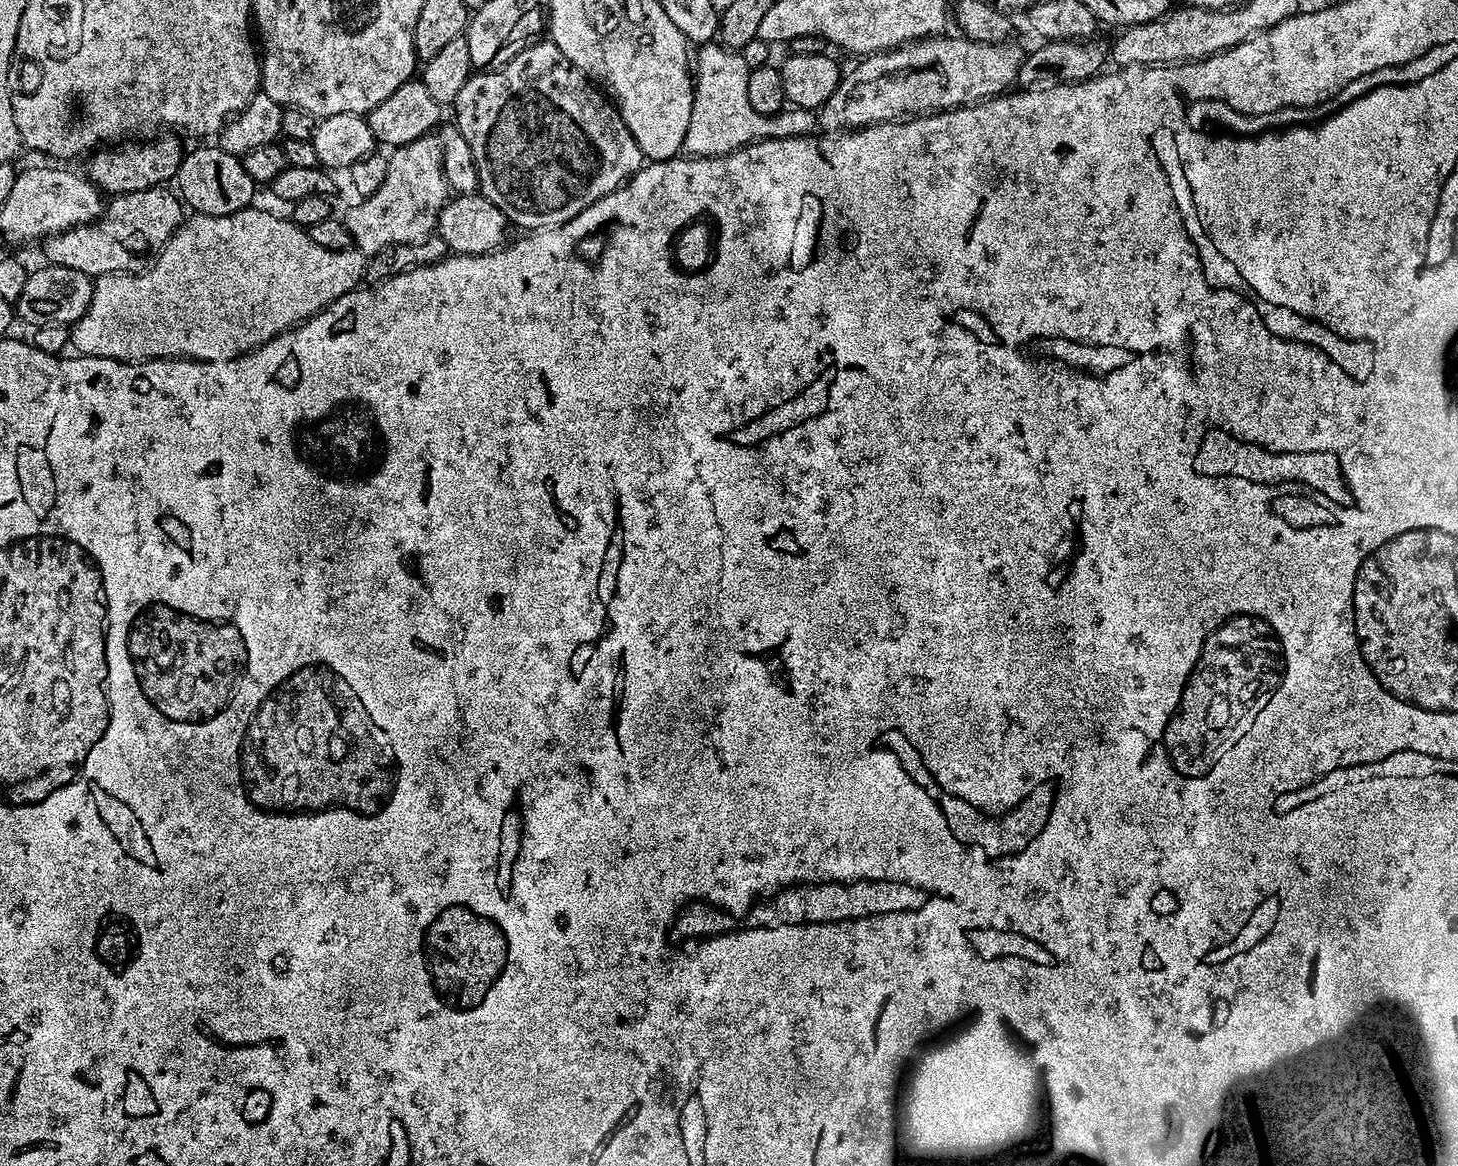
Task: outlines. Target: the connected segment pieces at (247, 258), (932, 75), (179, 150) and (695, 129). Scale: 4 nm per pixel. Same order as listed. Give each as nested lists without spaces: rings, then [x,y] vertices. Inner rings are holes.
[[[249,206],[229,216],[201,216],[192,214],[180,225],[166,242],[166,246],[156,257],[151,268],[145,268],[143,272],[115,272],[105,276],[95,277],[92,286],[92,297],[90,306],[82,318],[70,328],[70,344],[79,355],[97,356],[98,358],[110,358],[111,360],[122,360],[125,362],[143,362],[145,360],[159,360],[161,358],[187,358],[189,360],[232,360],[256,348],[262,347],[270,342],[278,334],[296,327],[298,324],[309,320],[315,312],[320,312],[328,304],[334,303],[342,298],[347,292],[355,292],[361,287],[364,279],[364,271],[368,265],[368,257],[355,248],[347,248],[339,252],[336,248],[318,246],[314,238],[308,236],[307,231],[298,224],[293,224],[291,219],[275,216],[272,212],[263,212],[257,206]]]
[[[937,34],[925,36],[923,40],[911,40],[901,48],[889,52],[876,52],[863,57],[852,69],[840,77],[840,85],[830,94],[826,103],[818,109],[821,129],[824,132],[839,132],[867,128],[870,124],[899,122],[913,116],[923,116],[950,108],[963,108],[966,104],[979,104],[994,96],[1007,93],[1016,84],[1016,76],[1024,61],[1025,49],[1013,42],[991,44],[966,40],[959,34]]]
[[[160,135],[140,142],[144,144],[124,142],[119,146],[109,147],[107,150],[97,150],[91,153],[87,157],[86,175],[88,179],[104,194],[123,194],[167,185],[175,177],[178,166],[184,161],[186,148],[180,145],[179,138],[181,139],[181,137],[179,135]]]
[[[719,42],[699,45],[694,56],[694,102],[690,114],[690,127],[686,130],[683,151],[688,156],[725,156],[736,148],[744,148],[755,140],[773,140],[797,135],[797,113],[792,110],[779,112],[776,116],[758,114],[750,106],[746,86],[736,80],[738,56]]]

